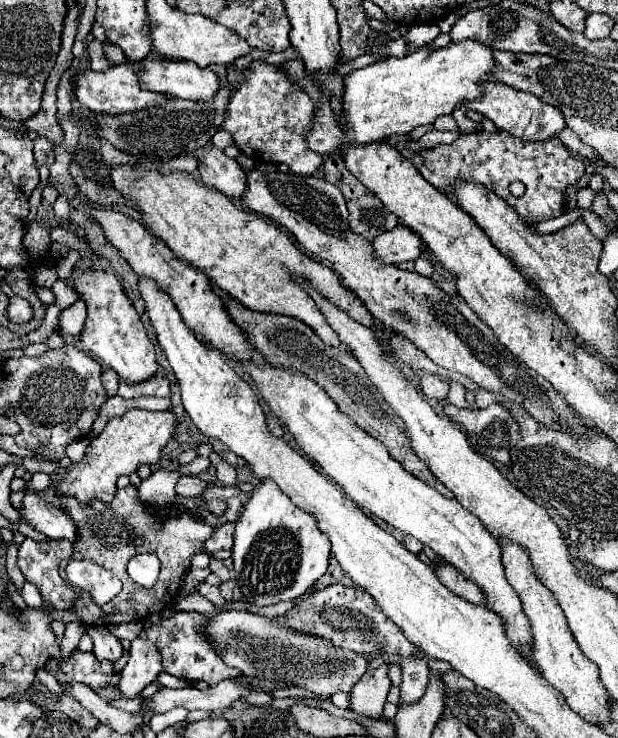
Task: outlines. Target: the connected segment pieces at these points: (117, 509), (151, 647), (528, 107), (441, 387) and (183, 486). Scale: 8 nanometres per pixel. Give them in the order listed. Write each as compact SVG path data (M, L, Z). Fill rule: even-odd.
M128 484L126 488L118 488L112 504L104 504L98 498L90 500L88 504L82 504L72 496L64 496L62 506L64 506L64 512L74 520L78 528L78 538L74 542L72 558L90 558L96 564L110 570L114 576L118 576L124 584L120 594L114 598L114 604L106 604L106 610L90 610L88 608L92 606L90 602L76 606L76 608L82 608L82 610L76 610L78 618L90 626L124 624L124 622L142 620L142 618L148 618L150 614L162 612L168 604L172 604L172 600L176 600L182 578L190 570L190 558L198 552L204 552L204 542L214 532L210 524L204 524L194 516L186 516L180 510L178 514L170 514L164 520L156 518L154 510L150 510L140 502L138 490L132 484ZM136 538L142 538L140 546L134 546ZM140 552L152 552L162 562L160 580L152 588L138 586L136 582L130 580L126 572L126 564L132 558L132 554L140 554Z
M134 638L130 652L128 652L128 664L120 672L120 692L126 698L138 696L150 682L158 678L162 672L162 656L158 652L158 646L144 640Z
M500 82L486 84L486 96L482 96L482 100L472 100L470 104L462 104L462 106L484 114L488 120L492 120L496 124L498 130L504 130L510 136L518 136L526 142L538 142L538 140L548 140L550 136L560 136L560 132L566 128L564 116L558 108L544 104L542 100L534 98L532 94L516 92L514 88L504 86Z
M424 374L420 378L420 386L422 386L422 392L430 398L436 398L436 400L444 400L448 398L448 392L450 392L450 384L446 380L440 380L438 376L434 374Z
M182 476L178 480L178 496L188 496L188 498L196 498L202 496L212 484L208 484L204 478L200 476Z

